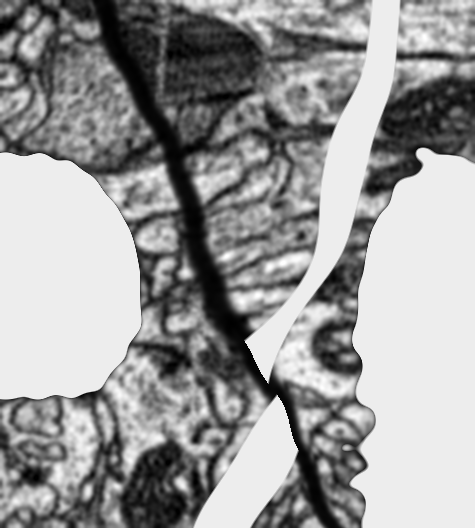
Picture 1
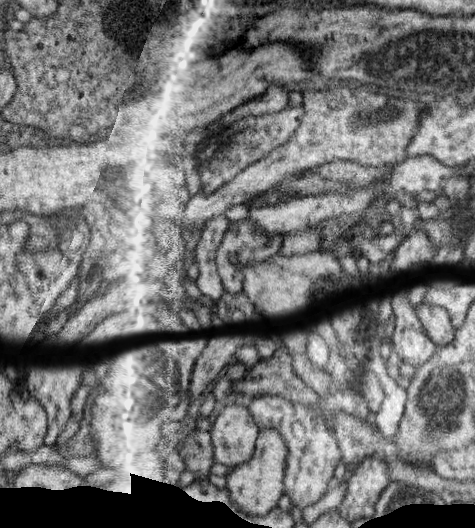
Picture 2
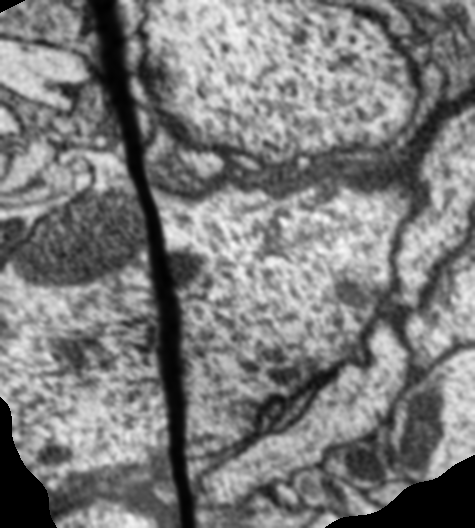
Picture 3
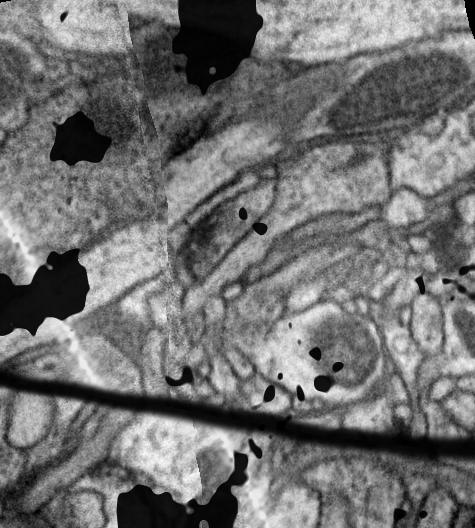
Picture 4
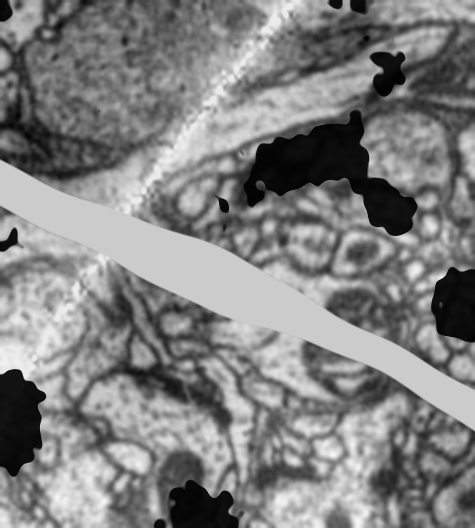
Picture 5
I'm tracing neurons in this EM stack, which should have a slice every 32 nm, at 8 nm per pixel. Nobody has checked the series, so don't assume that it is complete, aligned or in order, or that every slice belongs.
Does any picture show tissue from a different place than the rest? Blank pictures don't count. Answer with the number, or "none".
3

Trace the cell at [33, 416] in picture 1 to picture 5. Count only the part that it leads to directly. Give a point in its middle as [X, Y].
[46, 447]

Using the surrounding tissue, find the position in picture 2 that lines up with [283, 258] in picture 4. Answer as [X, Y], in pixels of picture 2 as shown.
[291, 194]

